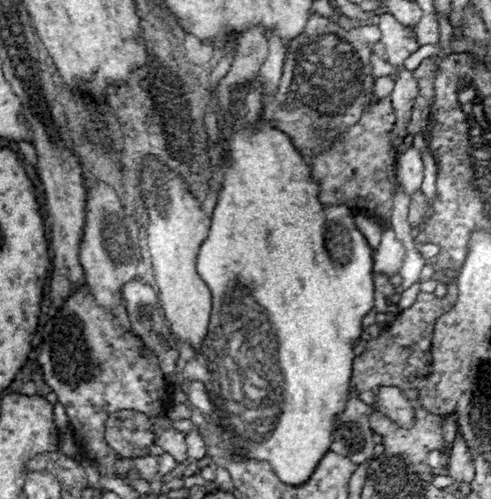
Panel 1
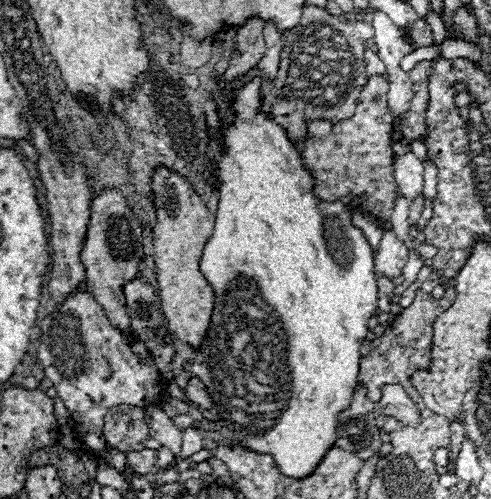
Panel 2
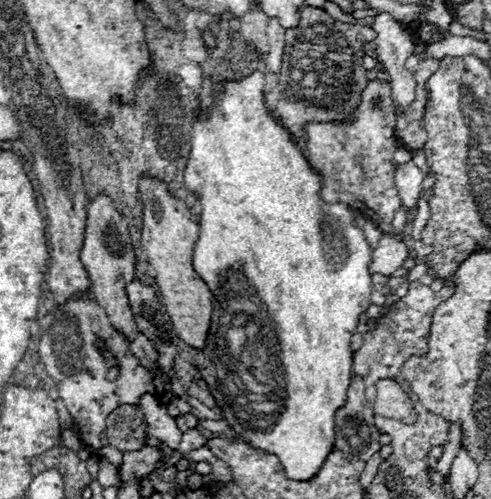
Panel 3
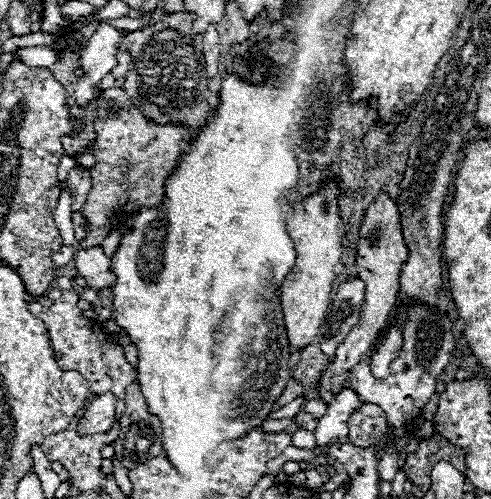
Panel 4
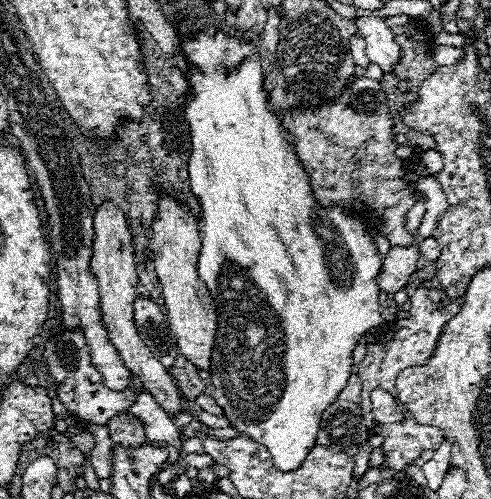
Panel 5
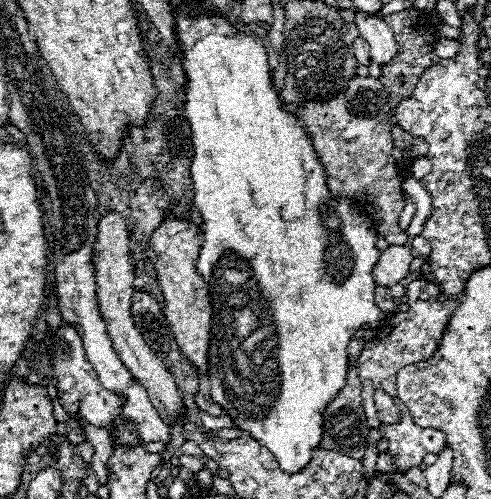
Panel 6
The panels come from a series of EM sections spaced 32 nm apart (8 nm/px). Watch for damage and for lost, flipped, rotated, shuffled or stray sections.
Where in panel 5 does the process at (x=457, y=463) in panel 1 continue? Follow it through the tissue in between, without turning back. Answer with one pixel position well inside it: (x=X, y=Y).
(x=455, y=484)

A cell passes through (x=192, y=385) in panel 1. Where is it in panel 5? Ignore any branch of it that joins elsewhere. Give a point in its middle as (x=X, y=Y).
(x=207, y=404)

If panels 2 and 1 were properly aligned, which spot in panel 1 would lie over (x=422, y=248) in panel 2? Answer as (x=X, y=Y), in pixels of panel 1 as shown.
(x=422, y=247)

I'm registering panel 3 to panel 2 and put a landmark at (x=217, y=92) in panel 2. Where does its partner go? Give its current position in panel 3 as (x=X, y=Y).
(x=216, y=87)

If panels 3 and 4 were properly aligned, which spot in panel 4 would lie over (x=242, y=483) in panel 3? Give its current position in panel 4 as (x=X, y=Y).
(x=254, y=477)

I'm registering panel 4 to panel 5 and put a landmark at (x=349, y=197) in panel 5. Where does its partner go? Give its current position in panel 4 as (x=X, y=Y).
(x=132, y=199)

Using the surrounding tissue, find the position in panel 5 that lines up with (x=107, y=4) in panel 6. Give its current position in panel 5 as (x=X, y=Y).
(x=106, y=20)

